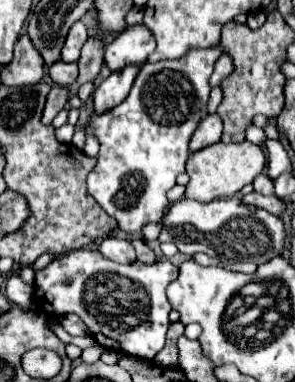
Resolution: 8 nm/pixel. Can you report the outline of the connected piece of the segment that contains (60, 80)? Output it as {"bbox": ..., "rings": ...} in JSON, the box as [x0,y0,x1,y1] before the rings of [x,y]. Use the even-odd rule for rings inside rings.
{"bbox":[47,62,77,86],"rings":[[[55,62],[49,66],[47,70],[51,82],[59,84],[59,86],[67,86],[77,78],[77,64],[65,64],[65,62]]]}

